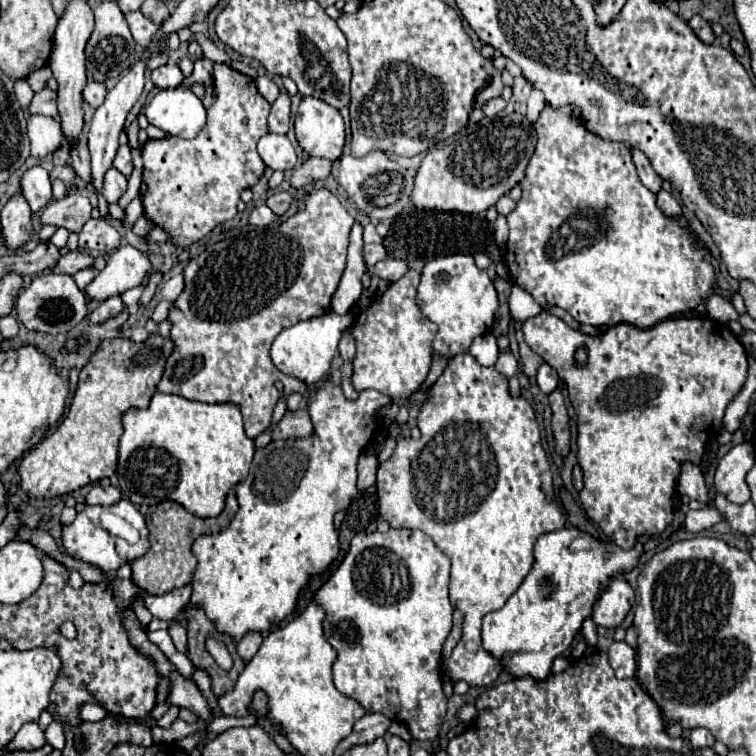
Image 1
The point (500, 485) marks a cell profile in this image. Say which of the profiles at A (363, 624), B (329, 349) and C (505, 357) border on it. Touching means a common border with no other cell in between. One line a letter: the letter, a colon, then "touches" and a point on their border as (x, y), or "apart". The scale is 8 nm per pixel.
A: touches (440, 550)
B: apart
C: touches (500, 372)

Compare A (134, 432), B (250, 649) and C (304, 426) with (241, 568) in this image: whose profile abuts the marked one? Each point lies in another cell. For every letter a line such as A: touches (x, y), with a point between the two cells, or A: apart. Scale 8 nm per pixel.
A: touches (248, 471)
B: touches (249, 630)
C: touches (303, 436)

